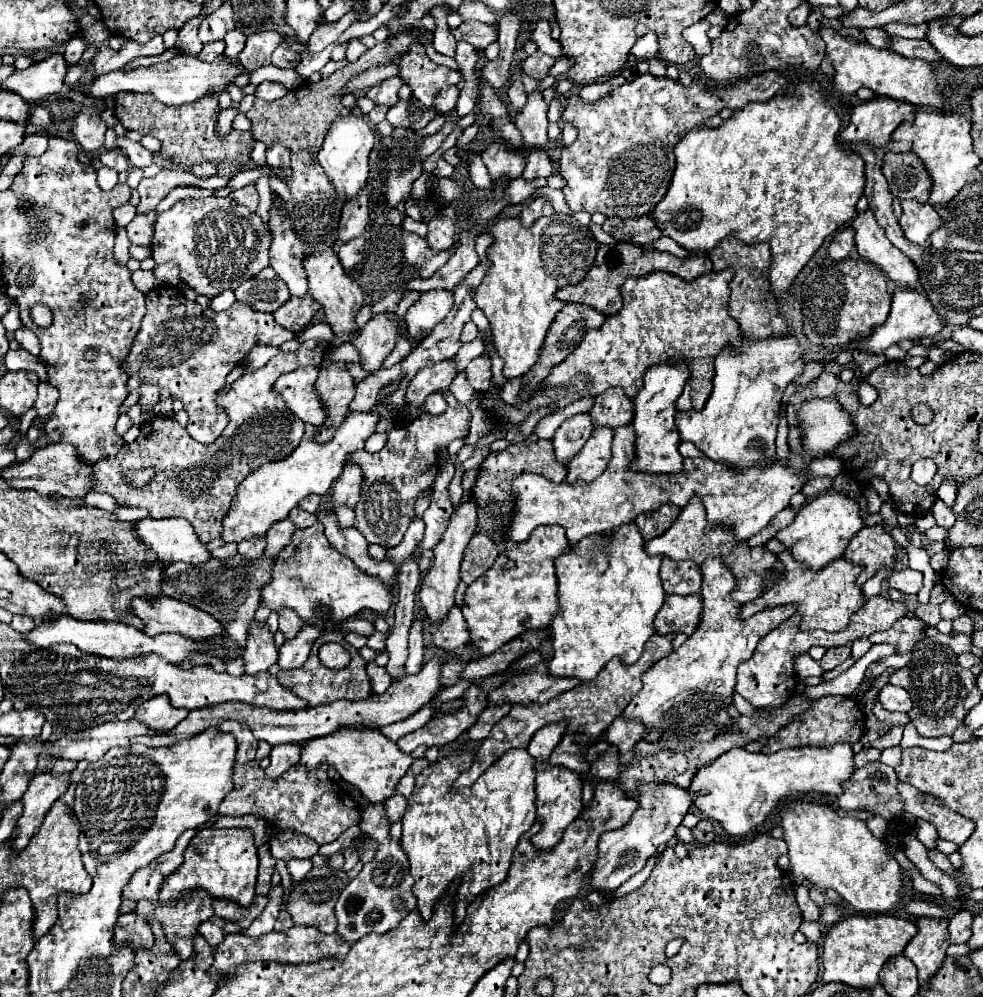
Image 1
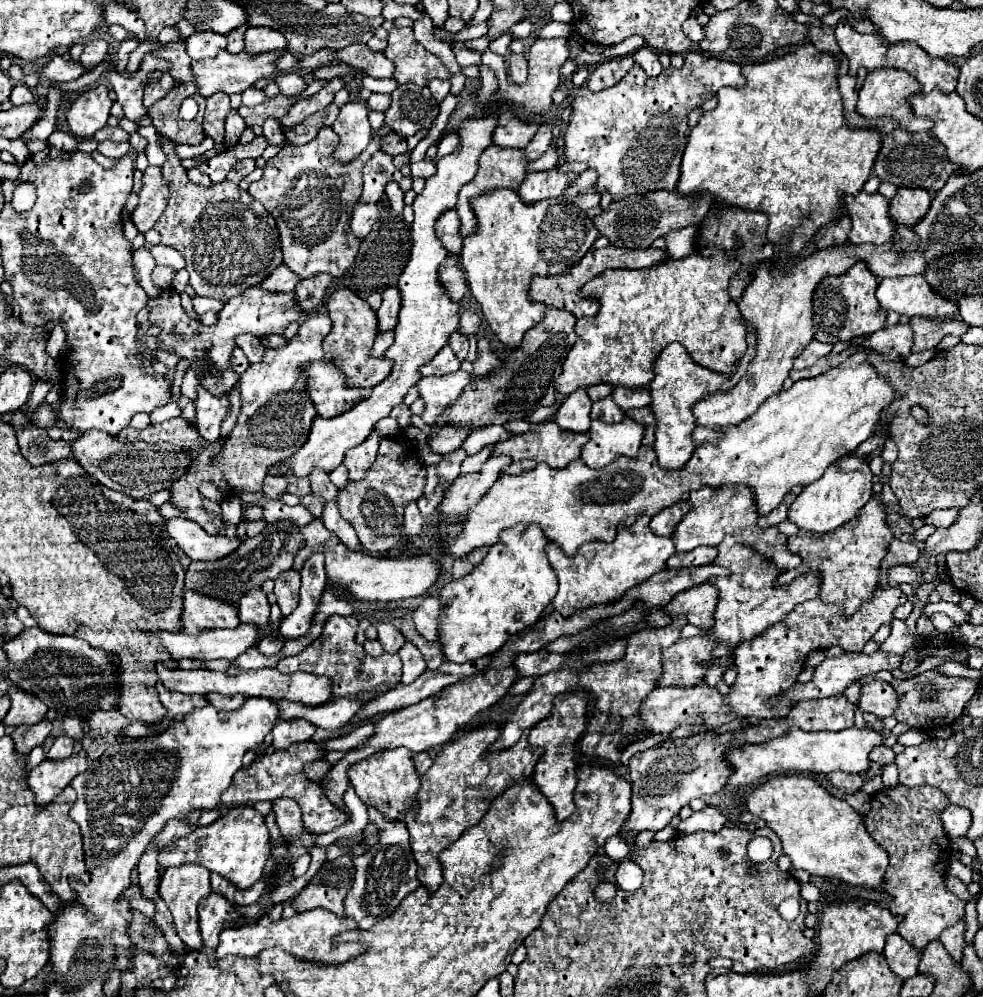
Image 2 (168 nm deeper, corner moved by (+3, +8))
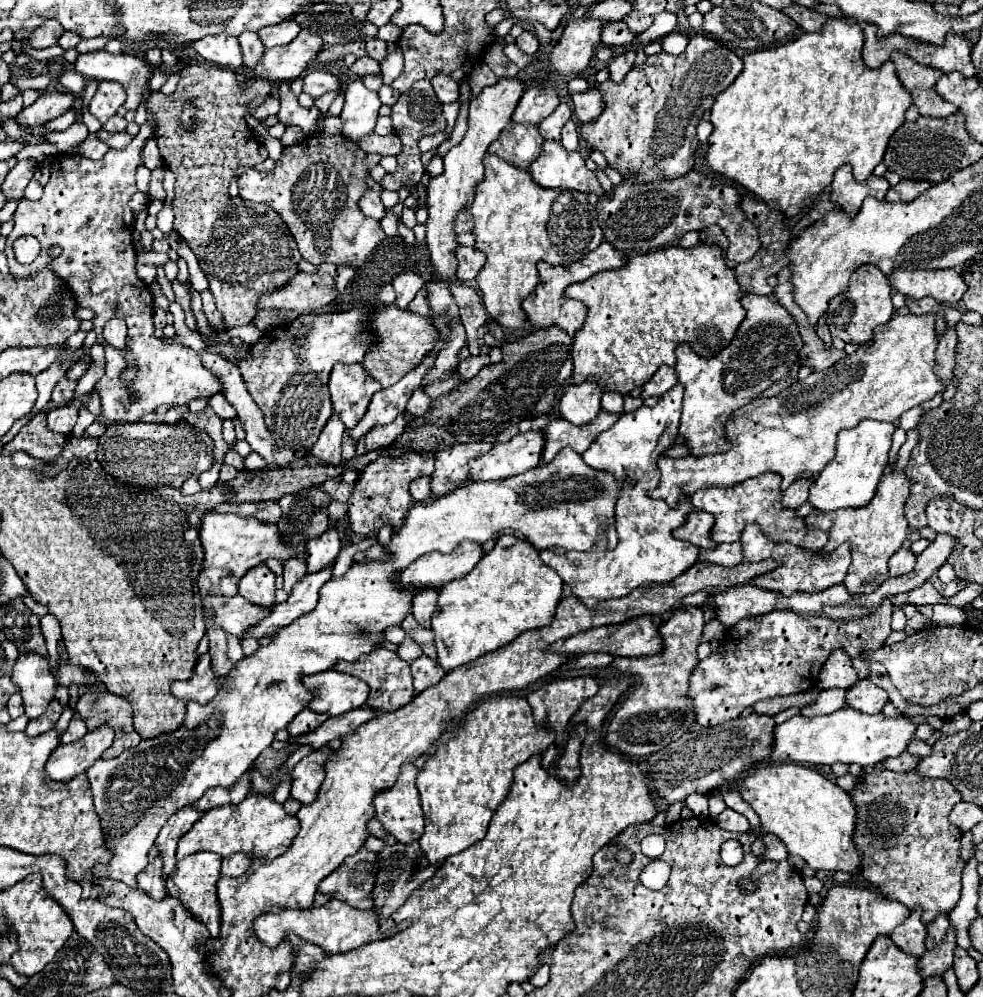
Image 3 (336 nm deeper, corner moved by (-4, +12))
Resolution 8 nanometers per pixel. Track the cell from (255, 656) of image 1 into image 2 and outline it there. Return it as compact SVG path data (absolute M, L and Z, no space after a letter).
M262 589L250 591L250 595L244 595L238 601L238 615L240 615L240 623L256 625L258 633L262 633L262 635L270 633L270 623L268 623L270 605L268 605L268 599L262 593Z

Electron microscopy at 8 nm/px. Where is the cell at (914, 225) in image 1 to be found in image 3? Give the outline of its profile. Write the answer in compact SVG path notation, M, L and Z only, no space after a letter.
M901 179L895 187L891 187L889 191L887 191L887 195L885 195L885 199L887 201L903 201L903 203L907 203L907 201L913 201L913 199L917 199L921 193L925 193L927 189L931 187L931 183L925 183L925 181L911 181L911 179Z

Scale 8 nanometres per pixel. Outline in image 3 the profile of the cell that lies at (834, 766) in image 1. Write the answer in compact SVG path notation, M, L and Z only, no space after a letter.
M843 707L831 715L821 717L791 717L789 721L775 725L775 745L771 761L793 761L803 765L833 765L833 763L857 763L861 767L881 763L887 757L899 757L907 751L907 745L915 739L917 725L909 715L887 717L883 713L863 715Z

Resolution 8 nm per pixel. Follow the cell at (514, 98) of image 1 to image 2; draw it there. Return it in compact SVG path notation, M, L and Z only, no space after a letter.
M510 55L508 71L510 71L512 81L516 85L522 85L526 81L526 59L524 59L524 55Z

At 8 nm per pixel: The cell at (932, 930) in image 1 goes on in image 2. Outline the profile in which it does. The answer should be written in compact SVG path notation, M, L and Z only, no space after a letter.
M896 785L892 789L882 789L882 791L874 793L872 809L864 817L868 833L880 847L884 847L888 851L888 857L890 857L890 865L888 865L886 877L884 877L884 889L894 897L894 901L888 905L888 909L892 913L904 913L904 919L898 927L898 935L904 937L918 951L924 951L926 945L930 941L938 939L944 929L952 927L952 923L956 923L956 919L964 917L966 903L944 887L944 875L946 875L946 867L950 865L950 859L952 859L952 847L940 827L936 811L942 811L948 803L950 801L946 799L946 795L936 787L924 785L924 787L910 789L904 785Z

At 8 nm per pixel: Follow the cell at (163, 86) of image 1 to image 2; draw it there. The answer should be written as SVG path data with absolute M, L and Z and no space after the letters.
M222 49L218 53L218 57L214 57L214 59L192 61L192 75L194 75L194 83L196 83L196 93L202 97L210 97L216 91L222 91L228 95L242 93L246 87L254 85L260 77L274 77L278 73L278 69L272 65L276 55L278 55L278 51L248 55L248 53L230 53L230 51Z

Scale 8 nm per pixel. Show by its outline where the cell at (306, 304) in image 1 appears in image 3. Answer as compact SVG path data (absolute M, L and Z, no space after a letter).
M349 265L339 267L339 275L335 277L335 283L337 283L339 291L343 291L347 287L347 283L353 279L353 275L355 275L355 267L349 267Z

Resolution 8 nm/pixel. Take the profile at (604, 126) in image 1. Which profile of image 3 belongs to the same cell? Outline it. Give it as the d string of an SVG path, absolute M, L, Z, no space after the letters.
M691 35L687 49L681 55L657 53L647 57L643 67L633 67L627 79L621 83L613 83L611 79L601 83L597 89L603 95L605 111L593 123L585 123L581 127L581 137L587 141L589 149L601 151L609 163L609 167L617 169L623 177L631 177L637 181L651 181L651 179L677 179L693 169L695 151L699 145L695 127L703 119L703 113L711 107L715 97L725 91L735 77L741 73L743 61L723 43L705 37L705 35Z

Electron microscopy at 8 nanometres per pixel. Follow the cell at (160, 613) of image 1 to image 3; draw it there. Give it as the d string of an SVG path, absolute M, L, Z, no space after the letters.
M235 595L233 599L223 597L205 597L205 619L209 619L209 613L215 613L215 623L225 627L227 633L235 637L243 637L243 633L255 625L259 625L269 613L271 607L259 607L255 603L249 603L241 595Z

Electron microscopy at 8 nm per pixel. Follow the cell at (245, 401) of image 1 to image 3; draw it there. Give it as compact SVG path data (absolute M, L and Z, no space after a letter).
M373 307L345 313L305 313L285 327L269 329L261 339L251 345L251 351L243 365L239 365L241 377L251 393L253 401L265 415L265 425L271 433L279 433L279 445L309 451L333 413L329 399L329 373L335 363L361 363L365 353L375 343L375 335L369 327Z

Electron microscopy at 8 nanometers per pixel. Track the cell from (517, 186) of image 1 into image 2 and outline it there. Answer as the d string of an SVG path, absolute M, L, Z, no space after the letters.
M550 147L536 163L530 163L528 165L528 169L526 169L526 173L532 173L532 171L546 171L546 169L552 169L554 165L558 163L558 153L556 153L556 149L554 147Z

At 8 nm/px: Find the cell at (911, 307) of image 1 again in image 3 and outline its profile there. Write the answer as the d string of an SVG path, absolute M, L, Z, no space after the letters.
M917 269L917 271L895 271L891 275L893 289L909 295L911 299L933 297L941 303L961 301L967 285L955 269Z

